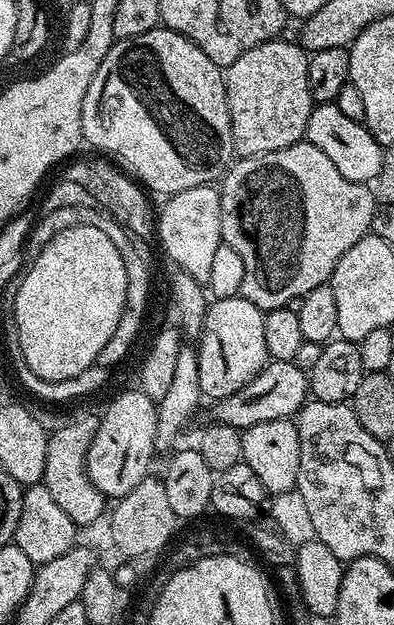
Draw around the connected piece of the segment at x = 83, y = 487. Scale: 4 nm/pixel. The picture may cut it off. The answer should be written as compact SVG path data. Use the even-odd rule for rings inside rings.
M75 415L68 426L49 433L48 454L44 458L42 483L45 484L48 494L52 494L52 499L58 503L60 510L64 510L64 514L68 514L68 518L72 518L72 522L82 530L86 530L89 524L96 523L101 518L102 511L104 516L108 508L107 497L102 495L92 478L88 478L86 469L88 446L92 446L92 438L96 438L98 422L97 415Z

